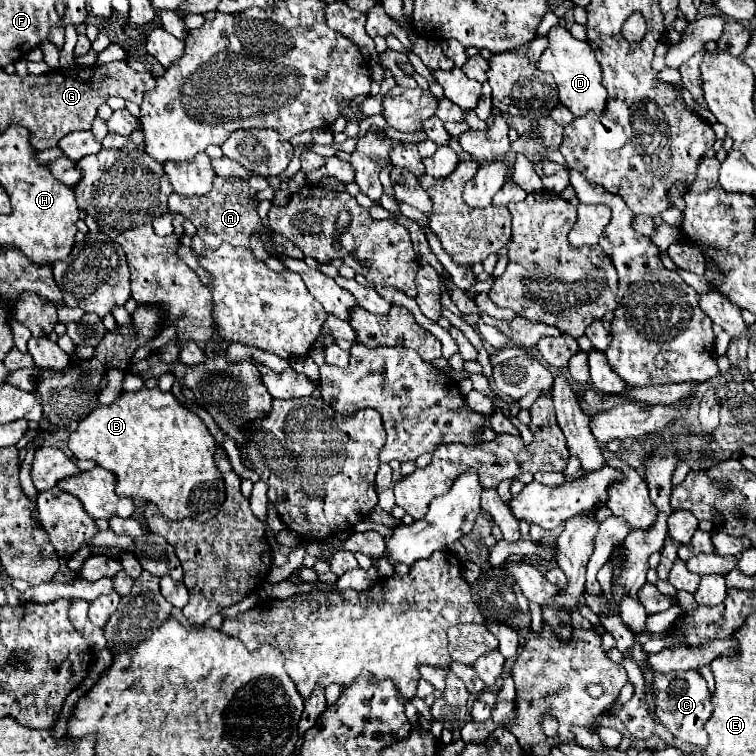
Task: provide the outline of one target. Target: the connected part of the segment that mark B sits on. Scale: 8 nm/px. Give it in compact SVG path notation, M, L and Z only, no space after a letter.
M142 387L140 391L122 393L114 403L96 407L70 435L68 447L76 459L90 459L96 465L112 471L116 475L116 495L154 503L168 519L178 521L188 517L204 523L218 513L226 499L222 473L216 469L212 457L212 449L216 449L214 437L196 413L190 413L172 393L162 393L158 387Z

